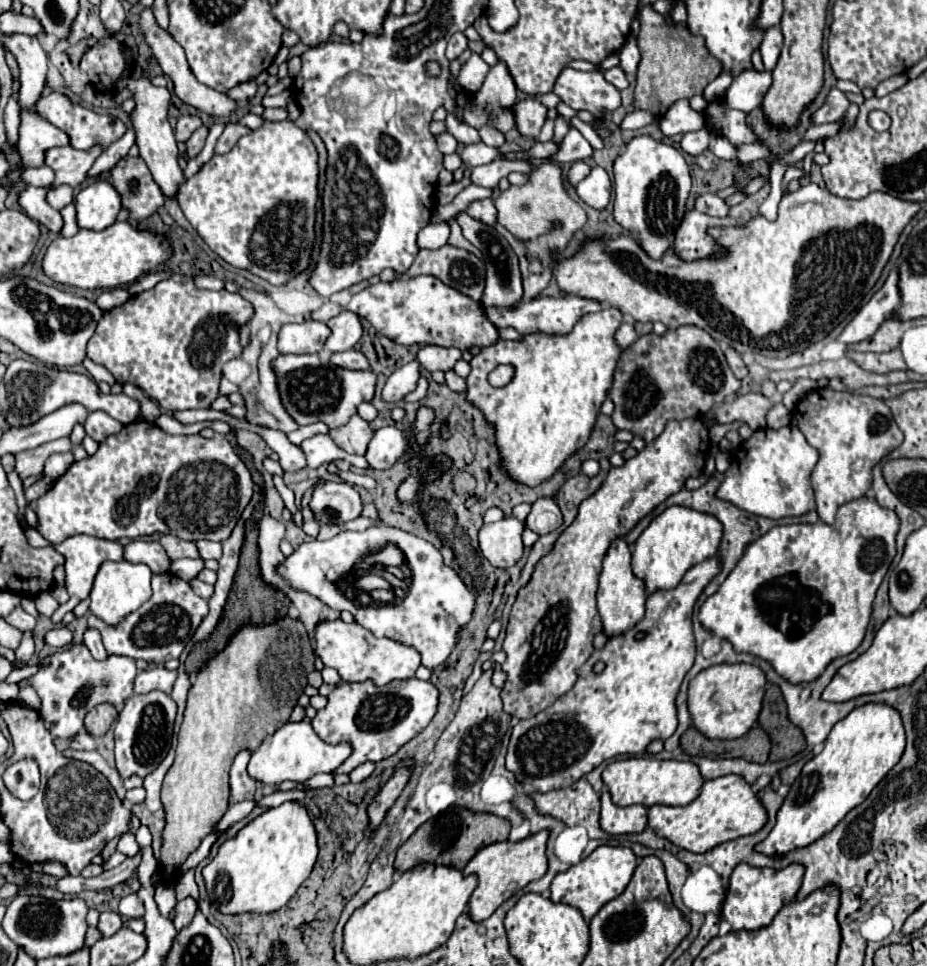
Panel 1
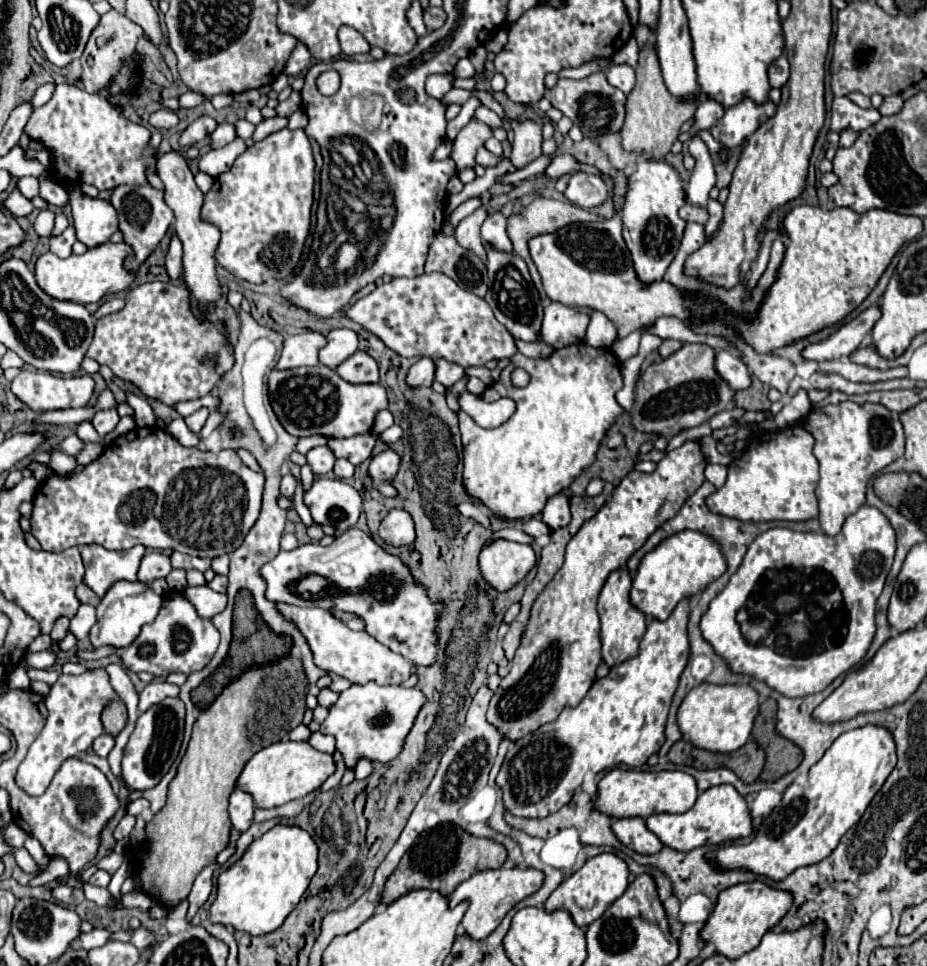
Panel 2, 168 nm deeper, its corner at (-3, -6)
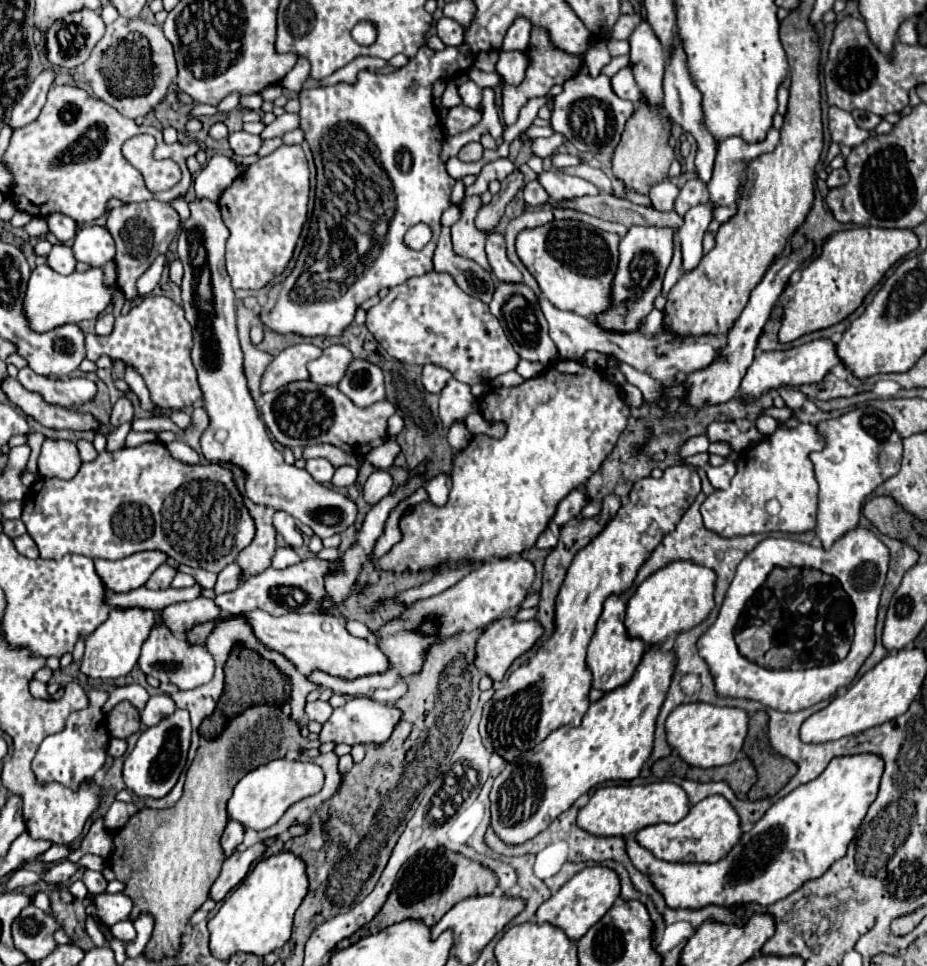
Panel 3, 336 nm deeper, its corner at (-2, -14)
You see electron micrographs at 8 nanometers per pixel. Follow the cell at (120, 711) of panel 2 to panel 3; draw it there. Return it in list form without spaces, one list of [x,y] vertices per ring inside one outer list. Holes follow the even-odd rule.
[[[120,702],[108,714],[108,730],[114,738],[128,738],[140,730],[140,714],[130,702]]]

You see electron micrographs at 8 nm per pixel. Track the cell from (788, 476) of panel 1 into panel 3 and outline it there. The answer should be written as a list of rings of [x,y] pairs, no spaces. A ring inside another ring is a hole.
[[[798,424],[796,428],[776,428],[776,432],[764,440],[760,440],[756,446],[744,450],[738,456],[738,472],[732,478],[730,486],[726,490],[714,490],[704,504],[700,506],[704,526],[724,538],[734,538],[734,536],[746,536],[746,534],[762,534],[762,532],[788,532],[788,534],[798,534],[798,532],[808,532],[816,526],[816,514],[818,507],[818,482],[814,478],[814,468],[808,458],[812,450],[822,450],[824,448],[824,438],[816,432],[812,424]],[[770,500],[780,502],[780,512],[770,514],[766,510],[766,504]]]

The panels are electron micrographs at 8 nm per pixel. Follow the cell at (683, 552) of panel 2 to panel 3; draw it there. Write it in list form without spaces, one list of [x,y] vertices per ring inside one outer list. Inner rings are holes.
[[[674,560],[650,574],[628,600],[626,608],[626,630],[632,638],[642,638],[644,642],[656,646],[668,636],[690,630],[700,624],[714,608],[714,584],[716,572],[698,566],[692,560]]]

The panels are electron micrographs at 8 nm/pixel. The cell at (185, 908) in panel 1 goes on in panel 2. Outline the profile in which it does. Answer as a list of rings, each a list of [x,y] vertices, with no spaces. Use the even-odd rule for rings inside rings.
[[[211,864],[207,866],[205,870],[199,872],[199,876],[195,878],[193,882],[193,890],[189,894],[189,914],[187,914],[187,920],[191,920],[195,916],[195,912],[203,906],[203,902],[209,898],[211,890],[213,890],[213,874],[215,870],[219,870],[219,864]]]

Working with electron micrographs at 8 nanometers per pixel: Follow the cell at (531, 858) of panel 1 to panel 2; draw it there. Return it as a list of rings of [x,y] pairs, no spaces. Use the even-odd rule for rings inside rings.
[[[499,868],[499,870],[485,870],[485,872],[477,872],[473,874],[469,880],[465,880],[451,896],[449,896],[449,906],[455,908],[459,902],[469,902],[469,908],[463,916],[461,926],[465,928],[465,934],[473,940],[483,940],[487,938],[505,918],[505,914],[523,898],[527,898],[529,894],[537,892],[543,884],[543,872],[535,870],[535,868]]]

